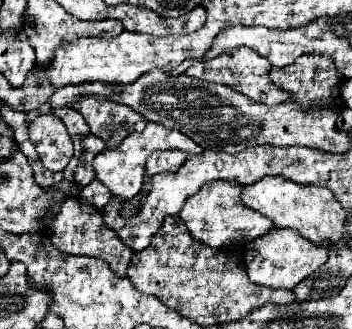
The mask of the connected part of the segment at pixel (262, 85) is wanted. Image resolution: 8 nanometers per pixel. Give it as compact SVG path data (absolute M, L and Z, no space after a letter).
M240 48L236 52L222 54L222 56L212 58L212 60L198 60L186 70L186 74L194 76L194 78L200 78L200 80L206 80L206 82L226 84L226 86L234 88L236 92L252 98L254 102L262 102L266 106L276 106L276 104L282 104L282 102L290 100L290 92L284 92L282 88L276 88L276 84L270 80L270 62L262 56L258 56L250 48Z

